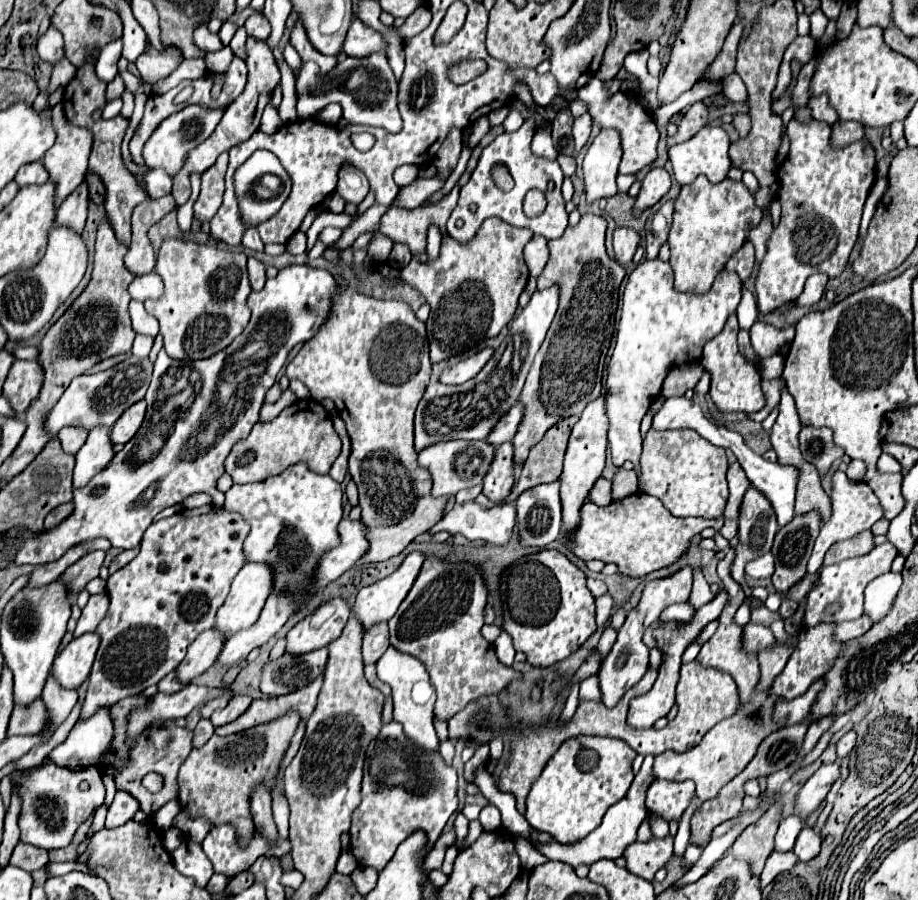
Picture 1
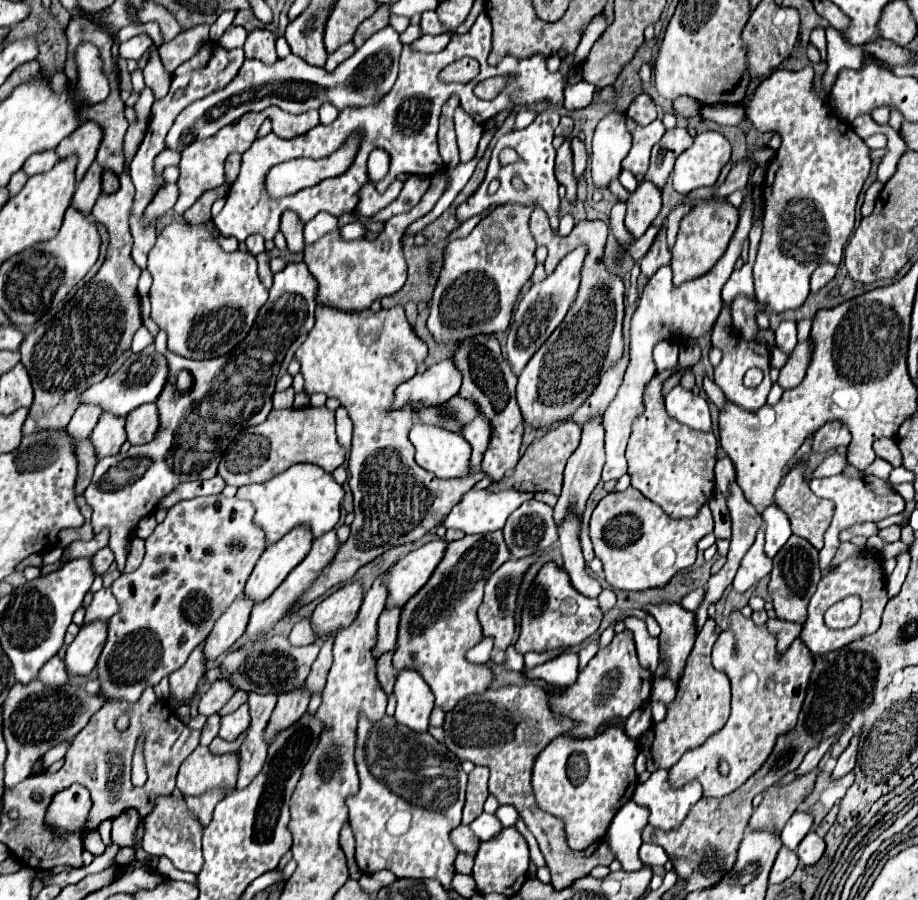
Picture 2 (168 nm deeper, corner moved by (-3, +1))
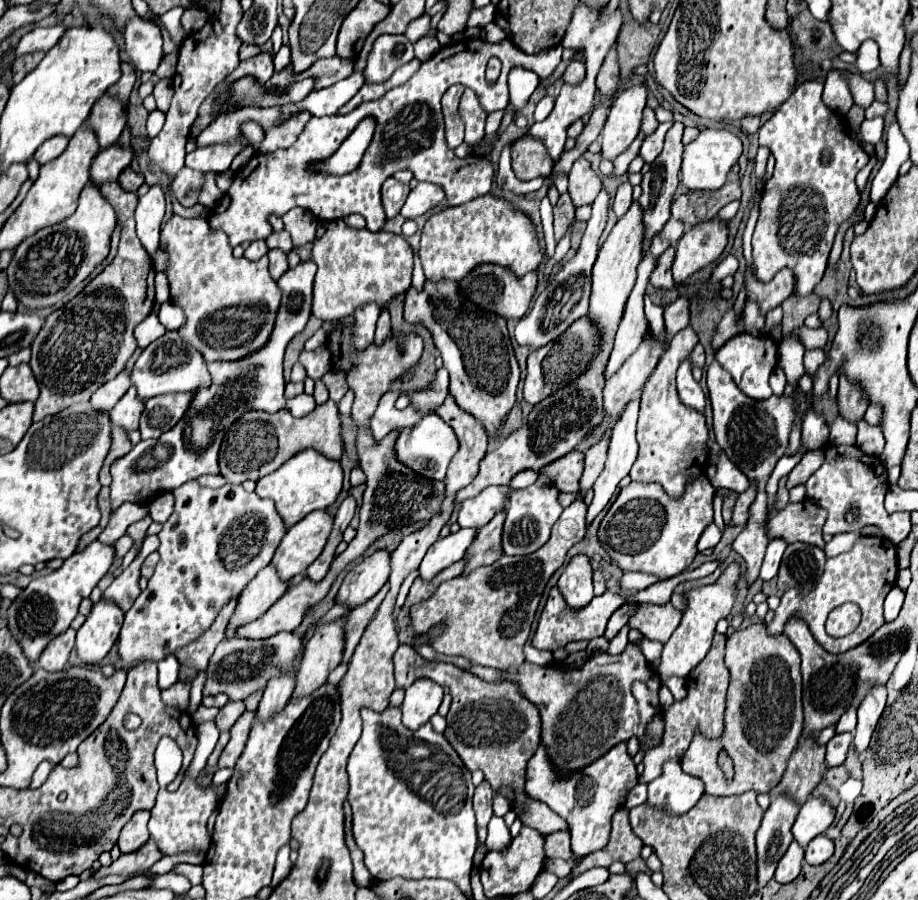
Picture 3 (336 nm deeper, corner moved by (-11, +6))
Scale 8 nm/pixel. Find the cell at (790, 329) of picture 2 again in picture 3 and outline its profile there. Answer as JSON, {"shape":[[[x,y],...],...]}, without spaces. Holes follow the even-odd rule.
{"shape":[[[804,80],[792,96],[766,120],[758,134],[760,146],[768,146],[776,158],[774,174],[766,182],[760,216],[752,236],[752,260],[756,266],[756,278],[760,282],[770,282],[776,272],[782,268],[790,268],[794,272],[794,296],[808,296],[822,280],[828,256],[834,244],[834,238],[840,226],[852,216],[856,206],[860,204],[860,192],[856,186],[856,174],[870,162],[870,156],[860,146],[860,142],[850,134],[846,118],[838,112],[832,112],[822,102],[822,80]],[[822,152],[830,154],[828,162],[822,162]]]}

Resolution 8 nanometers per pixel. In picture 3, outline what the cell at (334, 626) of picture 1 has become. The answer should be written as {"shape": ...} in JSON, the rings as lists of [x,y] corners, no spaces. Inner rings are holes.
{"shape":[[[388,552],[372,554],[346,574],[336,596],[336,604],[346,604],[350,608],[356,608],[358,604],[368,602],[386,584],[388,576],[390,576]]]}

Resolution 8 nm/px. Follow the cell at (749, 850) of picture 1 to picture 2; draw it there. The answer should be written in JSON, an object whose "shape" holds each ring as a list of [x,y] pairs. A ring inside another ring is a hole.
{"shape":[[[810,771],[788,785],[772,785],[766,793],[758,809],[748,823],[748,829],[776,829],[778,833],[796,811],[796,807],[810,795],[814,789],[816,771]]]}

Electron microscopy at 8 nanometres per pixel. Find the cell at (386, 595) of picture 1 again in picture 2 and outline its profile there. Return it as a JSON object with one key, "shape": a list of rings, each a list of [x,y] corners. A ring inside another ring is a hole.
{"shape":[[[436,539],[422,545],[416,551],[410,551],[406,557],[398,559],[394,569],[386,575],[388,585],[388,605],[406,605],[406,601],[416,595],[430,579],[434,569],[444,557],[446,541]]]}

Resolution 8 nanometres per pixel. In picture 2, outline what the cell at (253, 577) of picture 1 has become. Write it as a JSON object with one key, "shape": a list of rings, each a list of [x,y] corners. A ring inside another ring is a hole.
{"shape":[[[296,525],[280,541],[268,545],[246,583],[244,591],[248,593],[248,597],[252,597],[254,601],[270,597],[272,591],[276,591],[278,585],[288,577],[288,573],[304,561],[310,545],[312,533],[308,525]]]}

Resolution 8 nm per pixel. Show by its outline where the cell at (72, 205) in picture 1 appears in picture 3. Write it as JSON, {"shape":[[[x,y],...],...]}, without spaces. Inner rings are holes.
{"shape":[[[116,144],[106,148],[92,162],[90,182],[100,186],[102,182],[118,180],[120,172],[130,164],[130,160],[132,160],[132,148],[120,148]]]}

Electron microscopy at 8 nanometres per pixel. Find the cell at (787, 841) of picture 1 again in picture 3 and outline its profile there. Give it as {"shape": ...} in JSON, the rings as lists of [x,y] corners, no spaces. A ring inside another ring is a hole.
{"shape":[[[810,796],[806,800],[806,804],[800,808],[796,822],[792,826],[792,834],[796,838],[796,842],[806,848],[808,842],[816,836],[816,834],[824,834],[826,828],[832,824],[834,820],[834,810],[828,804],[828,800],[824,798],[814,798]]]}

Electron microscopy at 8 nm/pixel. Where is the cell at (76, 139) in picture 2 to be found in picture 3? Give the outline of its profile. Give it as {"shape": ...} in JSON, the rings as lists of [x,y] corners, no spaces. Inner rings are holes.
{"shape":[[[104,96],[96,104],[96,108],[92,108],[92,116],[88,116],[86,124],[94,130],[100,150],[104,150],[112,146],[122,134],[126,126],[126,108],[118,100]]]}

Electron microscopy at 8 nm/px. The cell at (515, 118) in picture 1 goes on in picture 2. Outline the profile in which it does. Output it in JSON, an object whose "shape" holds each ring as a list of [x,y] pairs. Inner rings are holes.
{"shape":[[[522,107],[520,113],[518,113],[518,117],[516,117],[516,129],[528,127],[536,119],[536,115],[538,115],[538,111],[534,107]]]}

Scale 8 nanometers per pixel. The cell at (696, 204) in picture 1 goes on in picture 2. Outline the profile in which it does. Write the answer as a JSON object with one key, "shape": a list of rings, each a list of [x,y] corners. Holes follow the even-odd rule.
{"shape":[[[700,201],[692,213],[688,213],[680,225],[676,245],[672,247],[672,273],[674,285],[682,285],[688,279],[696,279],[712,269],[712,265],[724,255],[734,231],[738,227],[738,209],[726,201]]]}

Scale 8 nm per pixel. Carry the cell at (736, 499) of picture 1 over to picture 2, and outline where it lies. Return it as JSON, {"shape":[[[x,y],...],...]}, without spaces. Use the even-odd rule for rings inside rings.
{"shape":[[[718,457],[716,465],[714,465],[714,477],[716,477],[716,487],[720,489],[720,493],[724,497],[728,497],[728,485],[736,479],[736,473],[732,469],[732,461],[728,461],[728,457]]]}

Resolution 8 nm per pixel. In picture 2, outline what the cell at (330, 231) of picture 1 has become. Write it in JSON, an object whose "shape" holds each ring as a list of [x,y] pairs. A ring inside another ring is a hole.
{"shape":[[[357,222],[346,224],[340,229],[342,238],[346,239],[347,241],[358,239],[359,237],[361,238],[365,236],[367,231],[368,230],[366,227],[359,225]]]}

